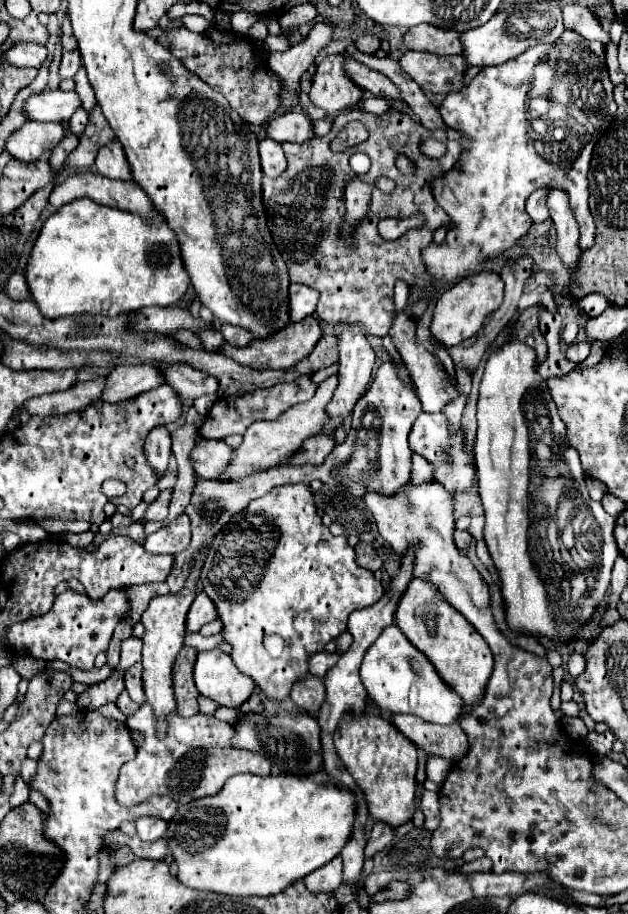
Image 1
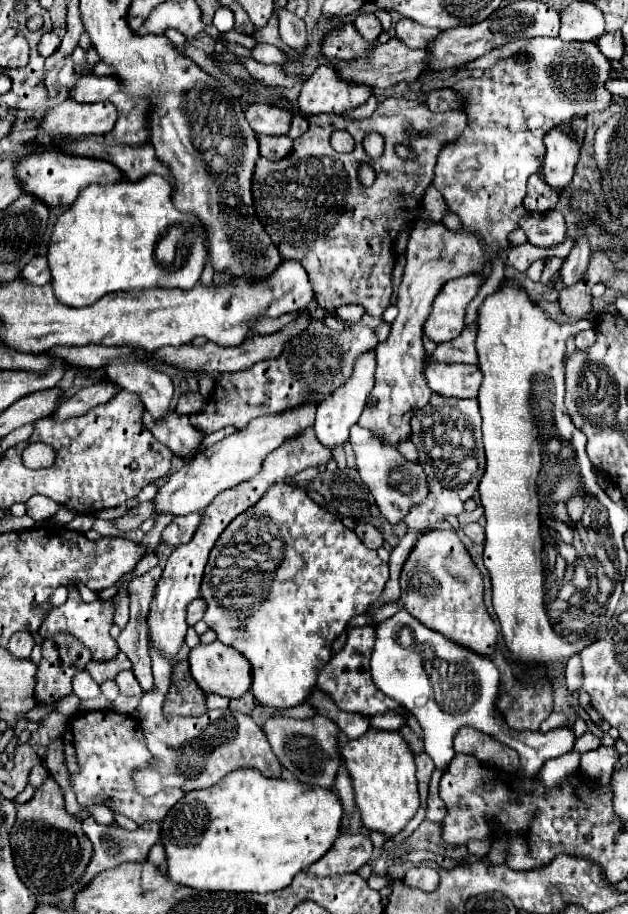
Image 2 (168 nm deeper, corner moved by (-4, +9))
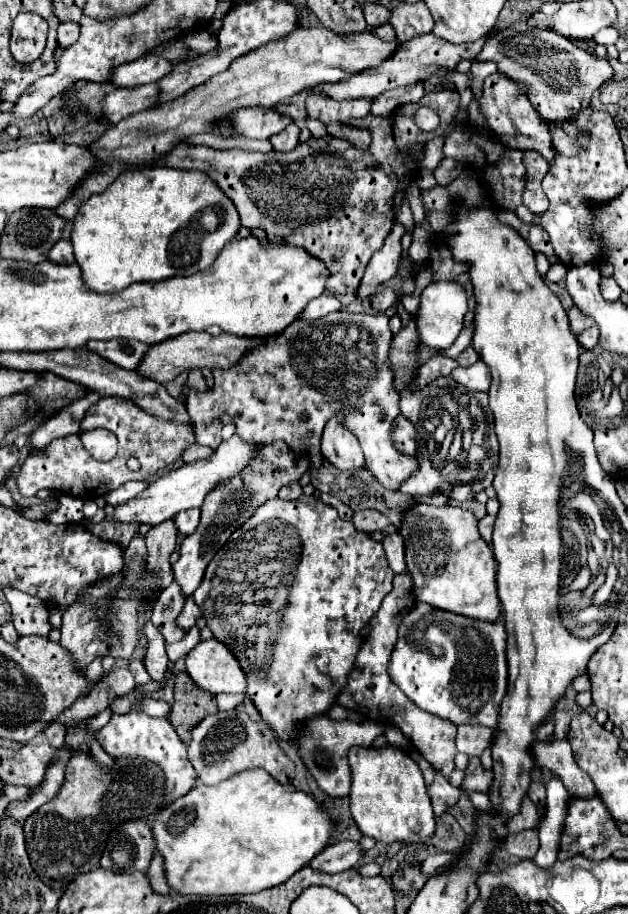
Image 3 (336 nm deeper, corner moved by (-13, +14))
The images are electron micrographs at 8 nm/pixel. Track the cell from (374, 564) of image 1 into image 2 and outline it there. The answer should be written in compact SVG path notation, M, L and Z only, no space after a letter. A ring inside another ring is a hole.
M357 524L355 528L355 534L361 538L361 542L367 546L367 548L381 548L383 546L383 536L377 528L373 528L371 524Z

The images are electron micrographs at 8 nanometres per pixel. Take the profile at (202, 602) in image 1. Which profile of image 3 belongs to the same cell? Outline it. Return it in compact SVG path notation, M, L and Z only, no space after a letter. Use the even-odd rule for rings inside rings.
M188 597L188 599L186 599L186 605L184 605L180 617L176 617L176 621L180 623L180 629L188 631L190 627L194 627L194 623L196 623L196 619L198 619L200 615L202 615L202 613L200 613L200 607L196 607L196 603L192 601L192 597Z

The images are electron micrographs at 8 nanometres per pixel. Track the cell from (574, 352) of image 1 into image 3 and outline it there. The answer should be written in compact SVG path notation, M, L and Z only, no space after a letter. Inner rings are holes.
M594 325L594 327L590 327L588 331L580 333L578 343L580 343L584 349L592 349L592 347L598 343L598 327Z

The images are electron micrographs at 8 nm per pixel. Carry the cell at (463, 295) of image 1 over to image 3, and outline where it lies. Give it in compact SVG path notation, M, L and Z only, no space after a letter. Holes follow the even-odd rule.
M434 281L430 283L422 295L420 295L420 307L416 311L416 327L418 327L418 335L420 341L432 349L448 349L458 333L464 327L464 315L466 315L468 307L466 307L466 293L460 285L452 283L452 281Z

